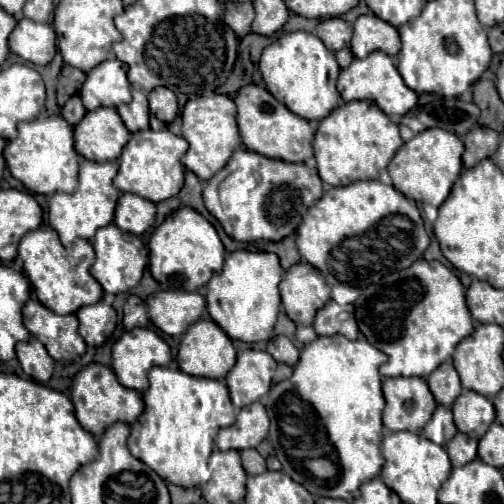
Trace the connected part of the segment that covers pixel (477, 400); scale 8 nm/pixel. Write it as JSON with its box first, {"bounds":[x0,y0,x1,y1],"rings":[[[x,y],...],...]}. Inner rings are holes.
{"bounds":[453,390,495,440],"rings":[[[465,390],[453,402],[453,416],[459,432],[479,440],[495,420],[495,408],[487,396]]]}

